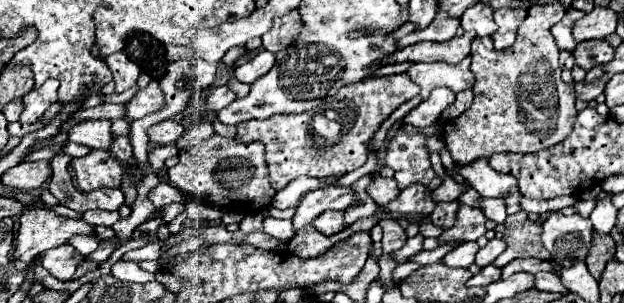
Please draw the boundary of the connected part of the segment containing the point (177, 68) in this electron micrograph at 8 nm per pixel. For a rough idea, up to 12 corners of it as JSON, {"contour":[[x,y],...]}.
{"contour":[[170,63],[160,81],[166,107],[134,121],[136,133],[180,113],[214,83],[216,63]]}

